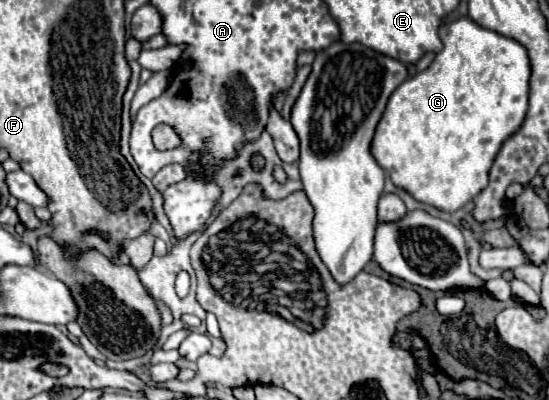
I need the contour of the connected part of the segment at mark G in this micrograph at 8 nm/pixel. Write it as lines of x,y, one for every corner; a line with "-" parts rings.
469,17
443,23
439,27
439,37
443,49
435,55
433,63
425,71
405,79
389,97
371,151
397,187
403,187
421,203
451,213
475,199
487,187
489,169
499,147
523,125
531,65
527,49
519,41
489,31

